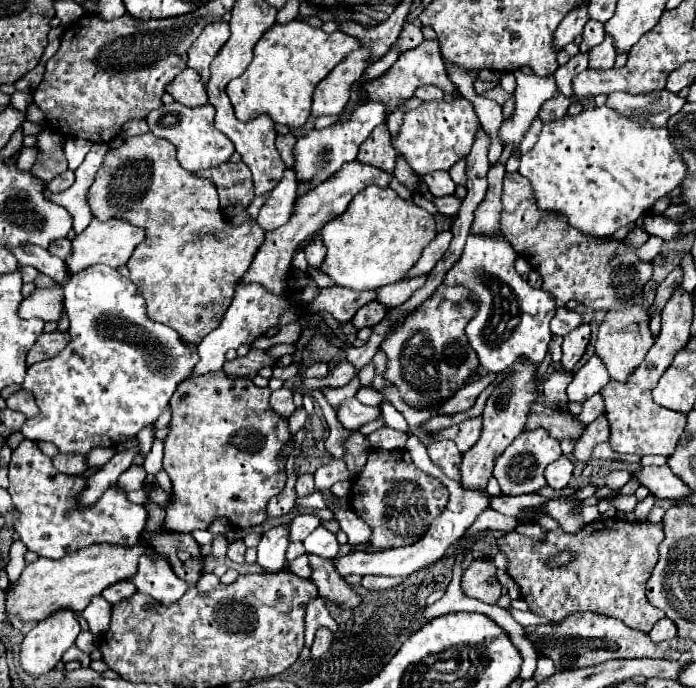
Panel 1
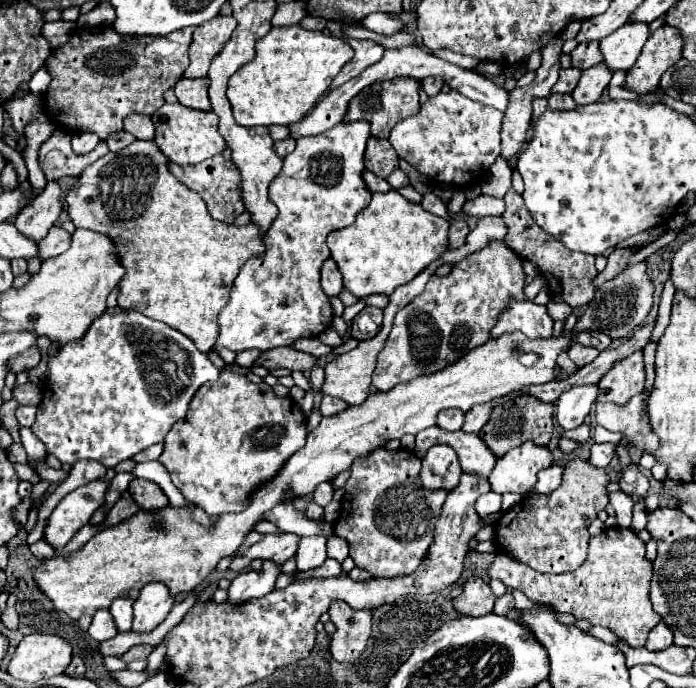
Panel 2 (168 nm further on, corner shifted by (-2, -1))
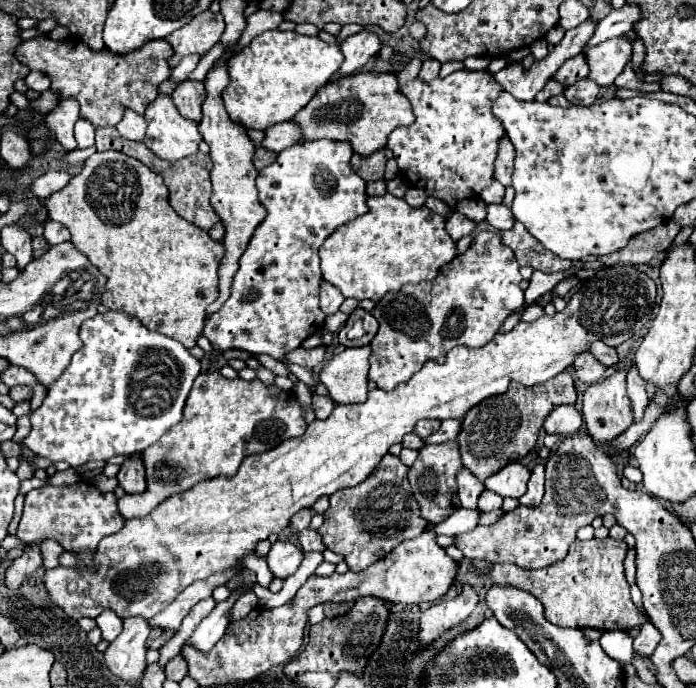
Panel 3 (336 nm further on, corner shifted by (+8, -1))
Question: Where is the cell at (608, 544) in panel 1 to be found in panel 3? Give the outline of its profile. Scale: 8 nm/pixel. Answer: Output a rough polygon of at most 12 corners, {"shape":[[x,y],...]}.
{"shape":[[575,539],[543,569],[493,565],[559,627],[629,631],[625,541]]}

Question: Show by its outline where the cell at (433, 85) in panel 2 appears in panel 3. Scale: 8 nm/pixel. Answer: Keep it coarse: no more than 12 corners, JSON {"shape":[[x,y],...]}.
{"shape":[[431,57],[423,59],[419,77],[431,81],[439,75],[441,63]]}

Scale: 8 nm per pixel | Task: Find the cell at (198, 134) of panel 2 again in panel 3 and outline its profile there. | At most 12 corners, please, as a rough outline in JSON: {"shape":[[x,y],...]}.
{"shape":[[171,95],[147,107],[143,143],[159,159],[197,151],[197,123],[181,117]]}

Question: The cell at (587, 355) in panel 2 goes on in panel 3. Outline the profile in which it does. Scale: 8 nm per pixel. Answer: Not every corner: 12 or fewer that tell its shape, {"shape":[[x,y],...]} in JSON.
{"shape":[[581,353],[573,369],[583,383],[597,383],[605,375],[591,353]]}

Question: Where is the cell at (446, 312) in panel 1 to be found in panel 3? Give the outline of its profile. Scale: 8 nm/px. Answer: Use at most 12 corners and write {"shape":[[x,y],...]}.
{"shape":[[497,231],[371,315],[369,379],[391,391],[523,305]]}

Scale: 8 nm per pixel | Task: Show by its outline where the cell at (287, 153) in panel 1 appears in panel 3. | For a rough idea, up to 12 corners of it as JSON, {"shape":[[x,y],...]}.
{"shape":[[263,147],[255,149],[253,165],[261,171],[265,165],[275,161],[273,151]]}

